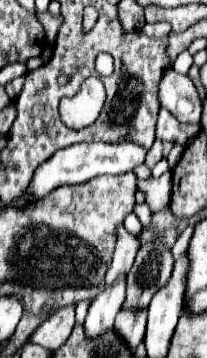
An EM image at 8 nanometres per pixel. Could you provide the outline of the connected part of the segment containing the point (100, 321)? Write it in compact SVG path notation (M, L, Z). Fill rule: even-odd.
M124 277L118 279L112 287L104 289L92 303L84 321L86 339L98 339L106 331L114 329L114 317L120 311L126 295Z

